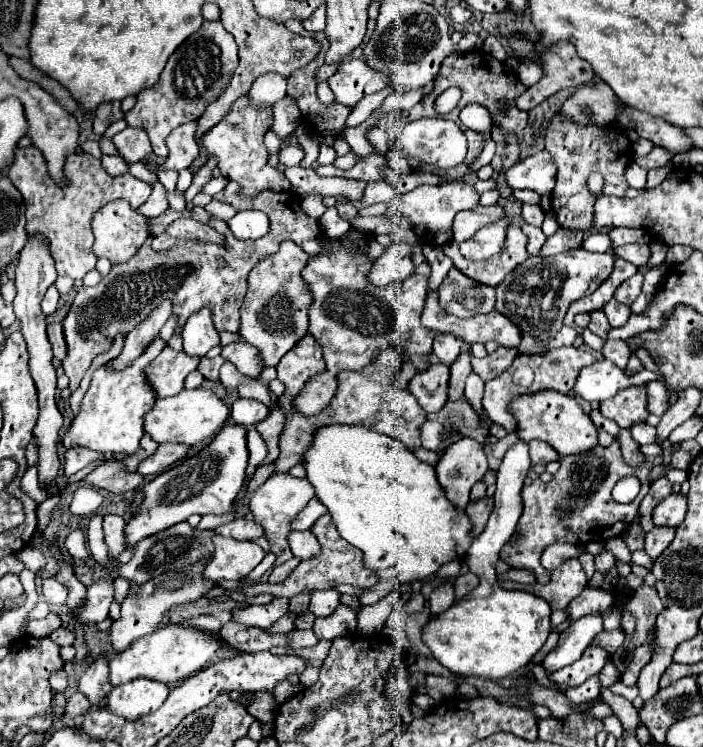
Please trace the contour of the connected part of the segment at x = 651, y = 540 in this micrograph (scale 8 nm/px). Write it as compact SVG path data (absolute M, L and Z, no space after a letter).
M654 525L652 531L646 533L646 543L644 543L644 551L650 555L650 559L656 559L674 539L676 529L668 529L664 525Z

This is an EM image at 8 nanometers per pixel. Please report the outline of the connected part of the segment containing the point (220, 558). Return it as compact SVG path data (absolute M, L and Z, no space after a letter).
M216 535L214 559L206 567L204 575L212 581L240 581L264 559L264 555L266 551L262 549L252 553L252 541L236 541L230 537Z

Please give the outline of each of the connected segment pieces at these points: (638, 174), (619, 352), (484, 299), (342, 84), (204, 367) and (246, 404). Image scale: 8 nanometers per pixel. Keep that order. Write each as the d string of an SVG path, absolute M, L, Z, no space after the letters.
M626 169L626 181L634 189L642 189L646 183L646 171L644 169Z
M608 339L604 349L602 349L602 353L604 353L606 359L610 359L620 369L624 369L628 365L628 359L630 359L630 355L634 351L632 351L632 347L630 347L630 343L626 339Z
M456 267L448 271L438 287L440 307L456 317L484 315L494 309L494 287L482 285L460 273Z
M348 59L338 67L338 71L328 79L336 101L354 107L364 95L380 91L388 85L388 75L368 69L364 59Z
M204 357L198 365L198 371L206 377L206 379L218 379L218 369L222 367L224 363L224 357L214 357L214 359L208 359Z
M236 399L234 405L232 405L232 419L234 423L238 425L244 425L244 427L250 427L250 425L256 425L260 421L264 421L268 417L268 407L264 407L260 401L252 401L252 399Z

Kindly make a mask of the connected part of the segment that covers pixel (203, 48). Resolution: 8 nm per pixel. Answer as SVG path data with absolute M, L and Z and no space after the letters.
M204 21L198 37L194 33L192 37L188 37L188 41L184 41L184 45L180 45L180 49L176 49L176 53L172 53L164 71L160 73L158 83L140 91L136 105L128 113L124 113L126 123L130 127L144 129L152 141L154 153L158 157L166 157L166 137L176 127L202 117L208 103L216 101L216 97L220 97L220 93L230 83L236 65L238 47L234 43L234 37L228 35L226 29L212 29L212 21Z

